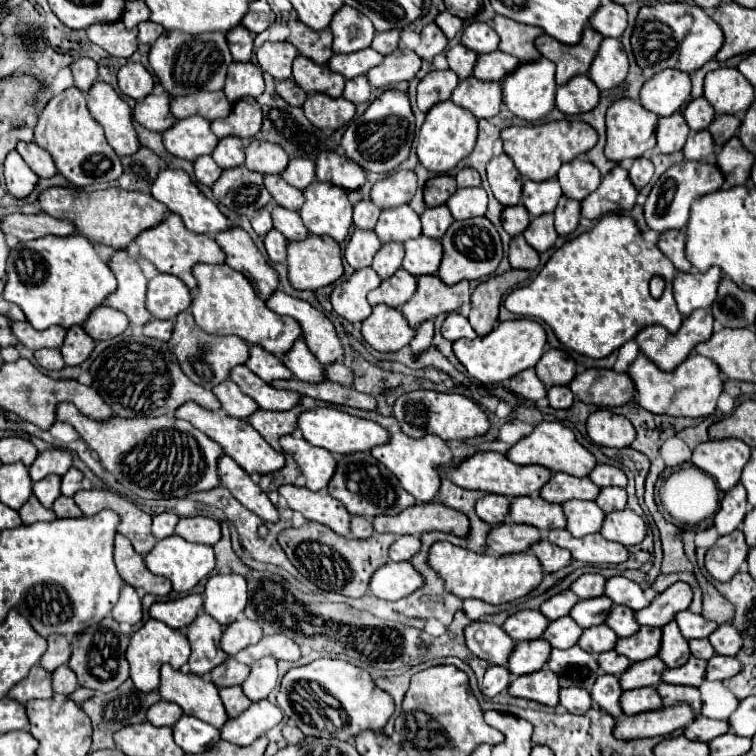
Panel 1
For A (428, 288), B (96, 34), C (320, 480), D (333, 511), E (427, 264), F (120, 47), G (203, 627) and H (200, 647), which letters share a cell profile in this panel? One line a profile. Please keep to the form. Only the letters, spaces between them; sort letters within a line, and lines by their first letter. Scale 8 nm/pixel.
A
B F
C
D
E
G H

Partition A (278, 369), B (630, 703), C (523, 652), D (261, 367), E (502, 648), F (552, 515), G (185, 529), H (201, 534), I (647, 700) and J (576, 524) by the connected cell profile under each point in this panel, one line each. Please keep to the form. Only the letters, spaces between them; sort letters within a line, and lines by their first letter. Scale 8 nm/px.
A D
B I
C
E
F
G H
J

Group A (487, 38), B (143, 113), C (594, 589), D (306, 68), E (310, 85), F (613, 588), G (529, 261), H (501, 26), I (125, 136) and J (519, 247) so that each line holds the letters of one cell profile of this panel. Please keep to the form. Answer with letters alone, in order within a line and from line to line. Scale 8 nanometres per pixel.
A
B
C
D E
F
G J
H
I

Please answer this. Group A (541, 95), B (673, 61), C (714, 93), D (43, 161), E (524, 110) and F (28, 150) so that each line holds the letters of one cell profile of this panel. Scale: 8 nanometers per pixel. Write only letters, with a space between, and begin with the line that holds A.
A E
B
C
D F

